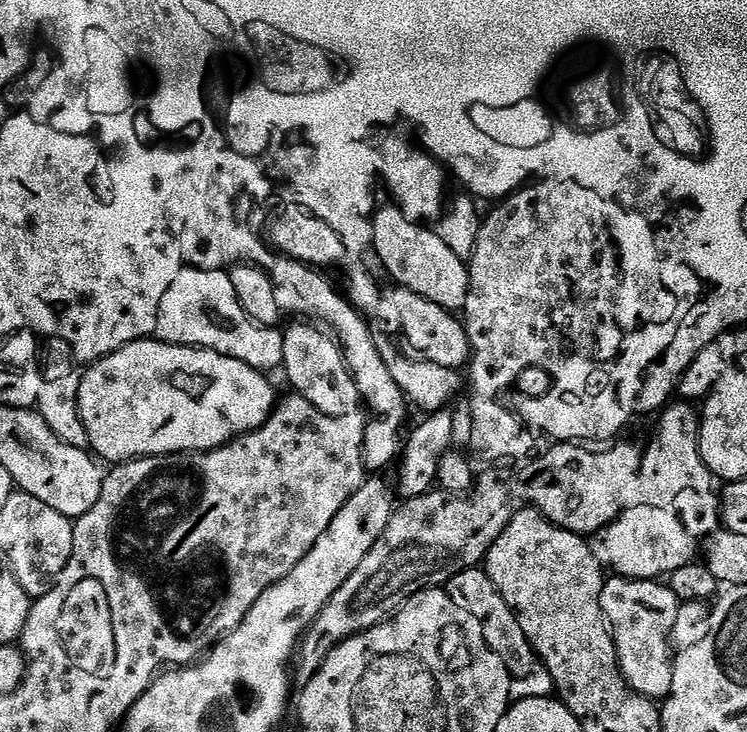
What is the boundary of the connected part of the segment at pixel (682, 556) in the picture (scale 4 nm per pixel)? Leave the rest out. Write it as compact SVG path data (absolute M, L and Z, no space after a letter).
M652 502L645 503L623 509L618 515L622 522L613 520L614 528L606 538L606 552L612 552L610 560L616 564L614 574L624 579L656 580L672 575L674 570L693 563L700 550L699 541L682 526L672 508Z

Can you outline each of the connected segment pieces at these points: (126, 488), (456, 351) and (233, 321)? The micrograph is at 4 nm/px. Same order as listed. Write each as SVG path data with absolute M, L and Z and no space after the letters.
M288 394L288 397L281 399L272 410L265 424L255 428L252 432L246 432L228 441L220 448L214 448L210 452L190 452L174 456L145 456L138 460L129 460L123 464L115 465L104 478L102 494L98 502L85 516L79 517L74 524L74 550L72 551L72 568L68 570L68 576L64 577L64 584L76 584L76 588L53 587L60 596L104 596L104 600L110 600L112 612L109 614L109 627L112 629L112 644L108 644L108 652L124 652L124 648L116 648L116 640L124 644L132 644L128 652L144 652L144 660L176 660L176 656L168 656L168 648L172 648L172 636L164 632L164 640L152 640L152 632L148 636L140 636L140 616L144 616L144 628L168 628L168 620L184 620L184 632L176 632L176 644L184 644L184 666L194 664L201 659L212 647L218 643L223 636L228 636L240 625L242 618L250 612L250 606L262 598L262 594L274 586L290 570L302 560L305 554L315 546L318 538L326 534L330 522L346 506L346 502L356 493L357 488L366 479L364 457L362 455L365 417L360 414L334 418L322 414L306 398L295 394Z
M399 286L385 289L377 304L377 317L381 317L388 324L396 324L396 330L402 336L400 351L403 356L413 361L420 361L438 366L461 369L467 365L470 358L469 338L463 323L449 309L442 308L436 303L423 299L408 288Z
M184 266L162 294L155 339L190 348L209 348L223 356L246 362L257 370L279 369L284 362L284 333L279 327L256 324L239 304L229 273L224 270Z

